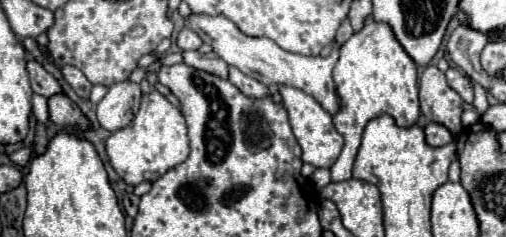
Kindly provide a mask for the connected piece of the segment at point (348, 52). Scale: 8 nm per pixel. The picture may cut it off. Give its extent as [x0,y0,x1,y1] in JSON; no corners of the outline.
[331,18,421,182]

